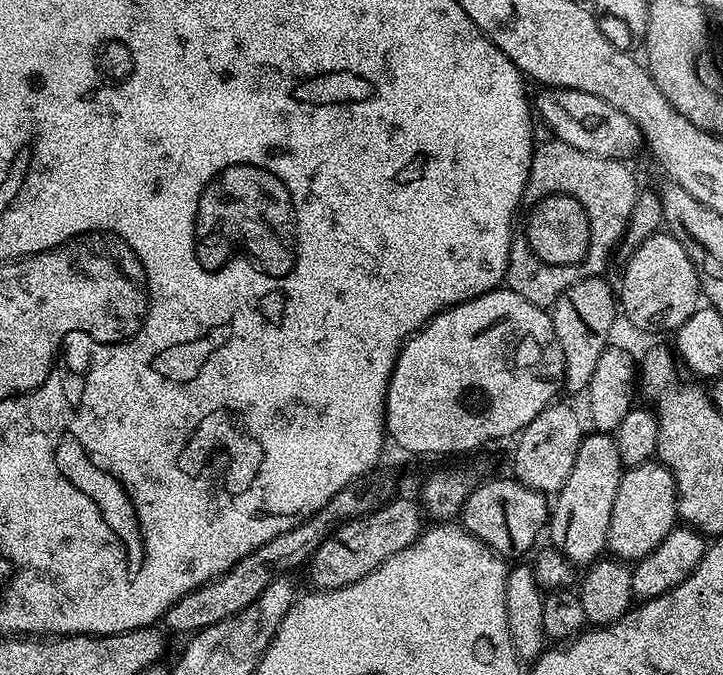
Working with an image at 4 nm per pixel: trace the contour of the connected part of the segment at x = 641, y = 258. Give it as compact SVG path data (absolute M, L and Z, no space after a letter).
M661 230L646 238L638 250L627 257L624 277L618 284L618 304L622 316L644 332L675 333L695 312L702 300L700 279L690 254L682 250L678 242L667 231Z

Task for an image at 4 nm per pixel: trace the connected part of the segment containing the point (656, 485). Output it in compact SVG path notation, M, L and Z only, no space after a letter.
M650 459L633 468L624 468L618 482L618 494L614 494L614 511L610 514L610 530L608 531L607 551L617 560L635 562L641 560L672 528L677 527L676 515L676 483L665 464Z

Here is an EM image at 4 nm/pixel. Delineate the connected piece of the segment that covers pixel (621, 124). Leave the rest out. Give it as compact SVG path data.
M544 86L539 91L534 96L535 111L553 137L566 142L566 146L574 146L574 150L582 150L598 158L625 162L631 161L631 156L642 148L638 126L634 126L622 110L614 110L610 102L602 102L602 98L594 98L594 94L586 94L582 90Z

